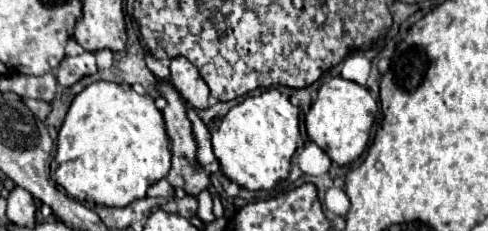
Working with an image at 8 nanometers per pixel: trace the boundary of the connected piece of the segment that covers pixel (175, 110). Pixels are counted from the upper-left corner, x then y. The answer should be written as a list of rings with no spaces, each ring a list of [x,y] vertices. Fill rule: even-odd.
[[[158,82],[158,90],[168,100],[168,106],[162,110],[162,114],[164,114],[164,120],[166,120],[166,132],[168,132],[170,142],[172,142],[172,168],[170,168],[166,178],[174,188],[182,188],[186,194],[198,196],[202,190],[206,190],[210,186],[210,178],[206,174],[206,168],[196,158],[198,144],[196,144],[196,138],[194,138],[194,132],[192,132],[192,124],[186,116],[186,106],[184,106],[180,94],[176,92],[176,88],[170,82]]]

